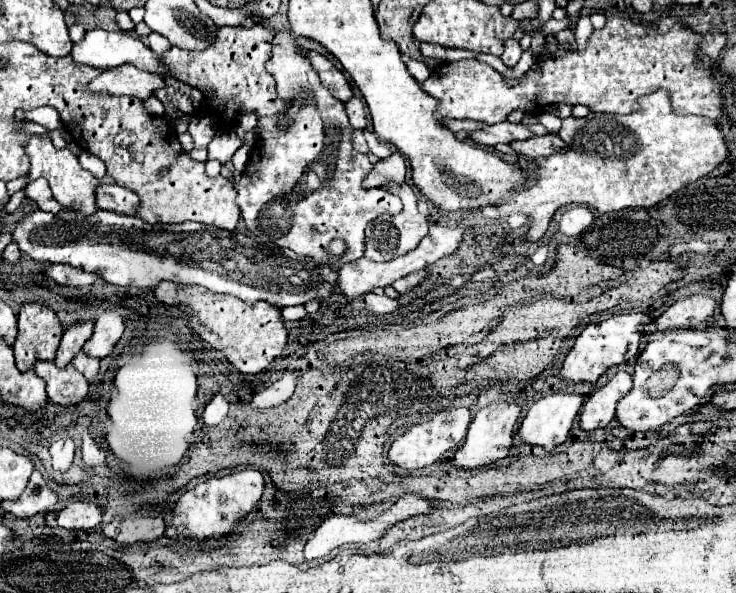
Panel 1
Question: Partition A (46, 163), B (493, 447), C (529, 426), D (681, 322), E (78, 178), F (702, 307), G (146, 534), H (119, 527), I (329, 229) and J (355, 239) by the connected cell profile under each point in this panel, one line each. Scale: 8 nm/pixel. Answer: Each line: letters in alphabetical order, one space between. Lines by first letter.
A E
B
C
D F
G H
I J

